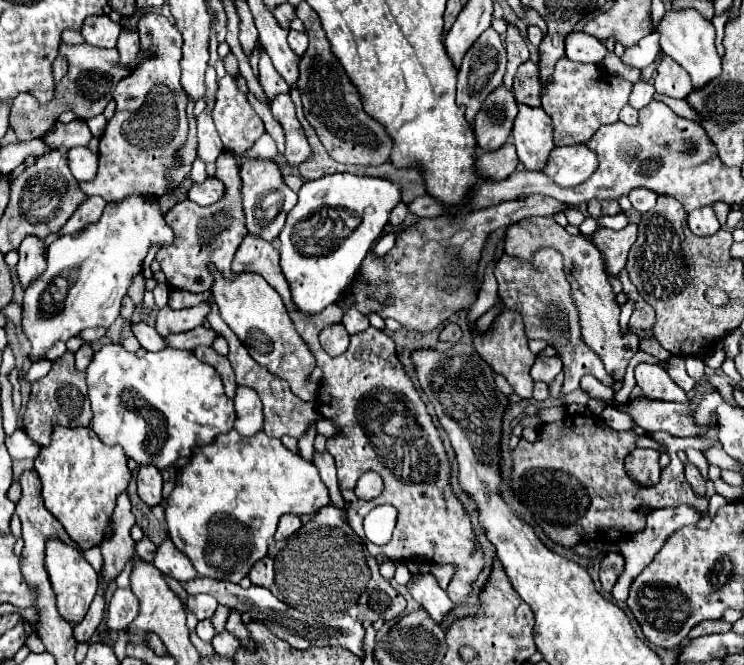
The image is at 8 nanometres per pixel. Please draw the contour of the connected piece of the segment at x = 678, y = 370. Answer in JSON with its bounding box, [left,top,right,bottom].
[668,356,694,392]

